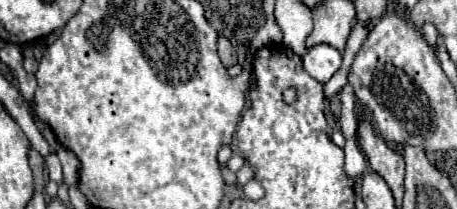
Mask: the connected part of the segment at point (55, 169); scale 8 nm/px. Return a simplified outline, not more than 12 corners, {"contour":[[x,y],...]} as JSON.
{"contour":[[49,153],[45,167],[49,171],[49,179],[55,183],[63,181],[61,163],[57,153]]}

